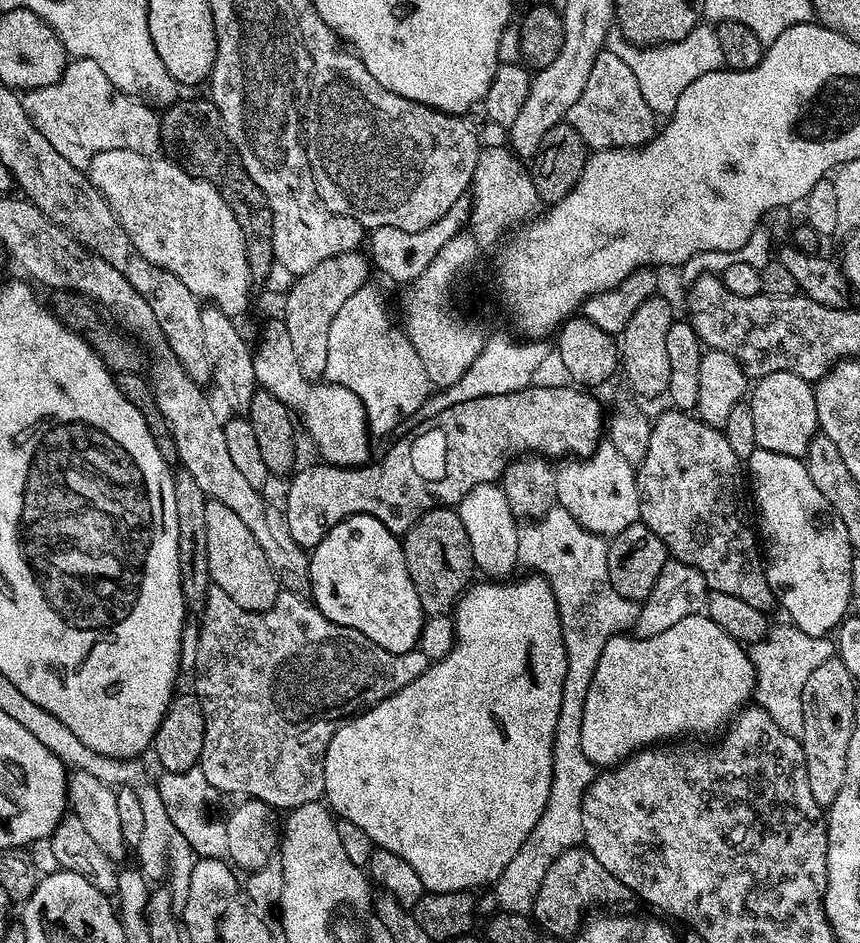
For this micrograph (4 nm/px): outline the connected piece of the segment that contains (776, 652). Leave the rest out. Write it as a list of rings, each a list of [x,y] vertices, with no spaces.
[[[794,626],[787,627],[773,627],[764,639],[751,645],[750,655],[756,675],[754,700],[786,734],[800,738],[804,735],[802,690],[806,678],[810,678],[822,662],[833,659],[834,644],[828,636],[811,636]]]

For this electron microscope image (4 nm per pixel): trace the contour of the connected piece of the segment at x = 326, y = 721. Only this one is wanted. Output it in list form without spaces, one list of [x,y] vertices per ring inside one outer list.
[[[215,586],[209,587],[206,594],[206,602],[204,603],[204,611],[199,613],[198,620],[200,620],[200,637],[196,640],[196,685],[194,685],[194,691],[196,696],[200,699],[200,705],[202,706],[202,714],[204,715],[204,741],[202,742],[202,754],[200,755],[199,766],[206,776],[206,781],[211,788],[217,793],[220,792],[237,792],[237,797],[251,798],[254,800],[260,800],[264,804],[269,804],[274,810],[291,810],[298,806],[306,806],[307,804],[317,803],[324,796],[324,759],[326,758],[326,750],[330,746],[330,742],[334,738],[336,729],[341,722],[347,721],[349,718],[372,708],[378,702],[382,702],[386,698],[390,698],[398,690],[402,690],[402,686],[410,686],[410,682],[414,682],[414,678],[418,678],[423,672],[428,669],[430,663],[428,656],[422,654],[419,650],[413,650],[406,654],[390,654],[390,650],[382,650],[382,646],[378,646],[378,642],[370,642],[370,638],[366,638],[366,634],[362,634],[358,630],[350,630],[350,626],[338,626],[334,622],[327,620],[322,613],[316,609],[316,605],[312,603],[311,599],[305,598],[299,591],[285,591],[282,590],[276,596],[270,607],[265,612],[251,612],[246,610],[242,606],[238,606],[238,602],[234,602],[234,598],[230,598],[226,594],[226,590],[217,588]]]

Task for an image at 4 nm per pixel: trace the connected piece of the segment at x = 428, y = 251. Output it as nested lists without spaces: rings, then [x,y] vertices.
[[[469,195],[458,198],[450,210],[438,220],[424,228],[402,230],[401,227],[394,227],[392,224],[381,224],[371,231],[368,238],[370,246],[370,256],[375,264],[392,280],[410,284],[416,281],[428,268],[435,256],[440,252],[444,243],[448,242],[452,236],[461,231],[471,219],[472,202]]]

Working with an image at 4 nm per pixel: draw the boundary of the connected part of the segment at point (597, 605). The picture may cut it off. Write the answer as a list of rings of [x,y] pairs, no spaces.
[[[562,507],[552,508],[541,520],[525,523],[518,534],[518,565],[521,569],[531,570],[547,580],[554,590],[554,598],[560,615],[562,638],[566,646],[566,682],[562,686],[562,710],[558,714],[558,726],[554,734],[554,758],[552,759],[552,781],[550,782],[550,798],[546,798],[546,810],[542,810],[542,818],[538,818],[538,826],[530,830],[530,838],[522,842],[522,850],[510,858],[510,866],[502,870],[496,879],[494,891],[496,900],[505,912],[531,913],[534,898],[542,886],[542,878],[546,878],[546,870],[556,858],[566,850],[577,847],[582,840],[582,802],[594,779],[594,765],[586,758],[582,740],[582,716],[586,710],[586,694],[590,690],[590,682],[594,678],[594,670],[598,666],[598,658],[602,658],[602,650],[606,650],[606,642],[610,638],[627,633],[640,617],[640,604],[635,600],[622,598],[618,590],[610,582],[608,569],[608,545],[605,537],[586,530]]]

